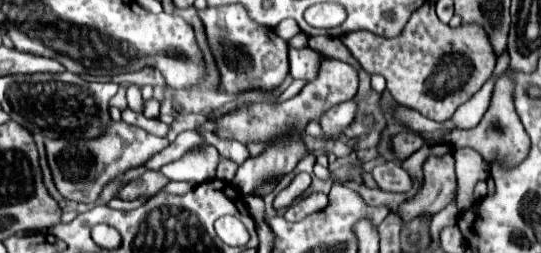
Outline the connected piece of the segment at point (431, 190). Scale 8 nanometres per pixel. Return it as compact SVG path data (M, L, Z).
M453 154L431 156L423 164L423 186L415 194L415 198L399 204L399 218L409 222L421 214L435 214L443 210L455 192L457 174L455 174L455 158Z

